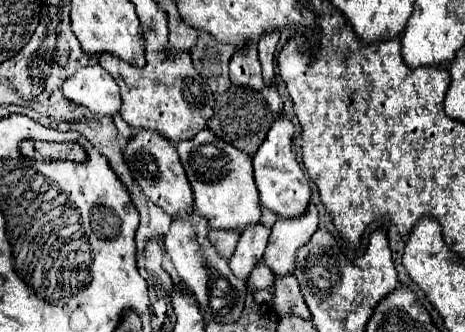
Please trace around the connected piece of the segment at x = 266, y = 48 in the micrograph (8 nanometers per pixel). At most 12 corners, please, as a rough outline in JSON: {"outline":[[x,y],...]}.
{"outline":[[278,32],[266,34],[258,42],[262,78],[274,84],[274,54]]}

